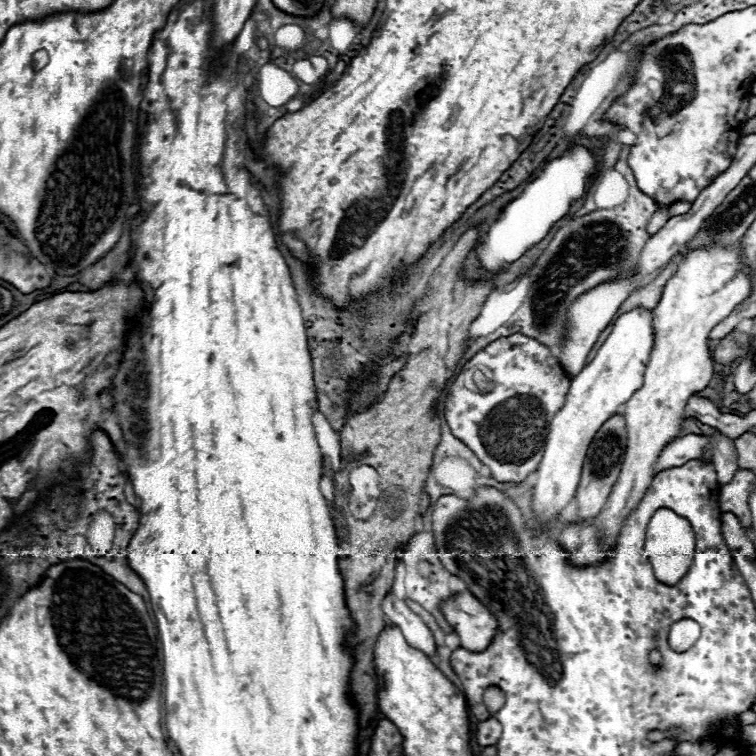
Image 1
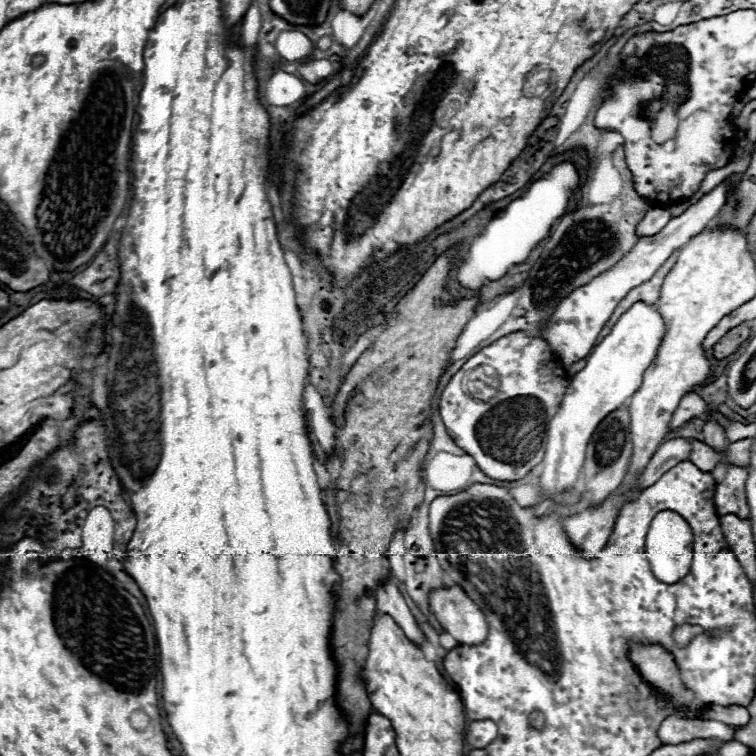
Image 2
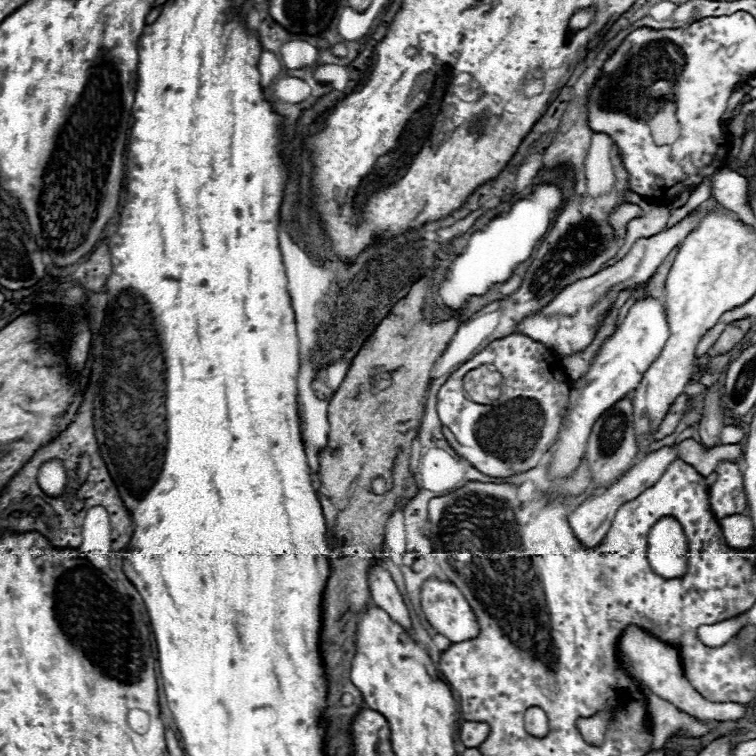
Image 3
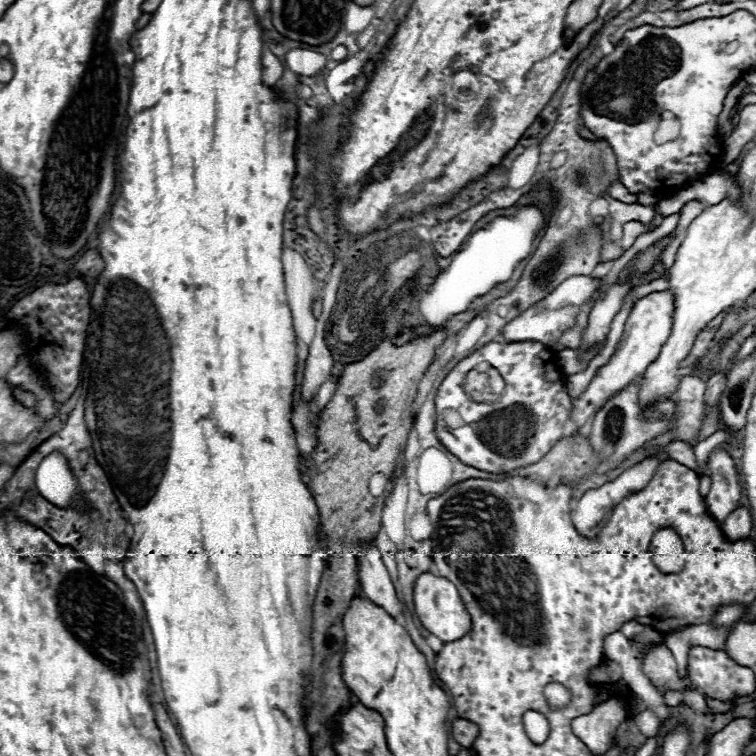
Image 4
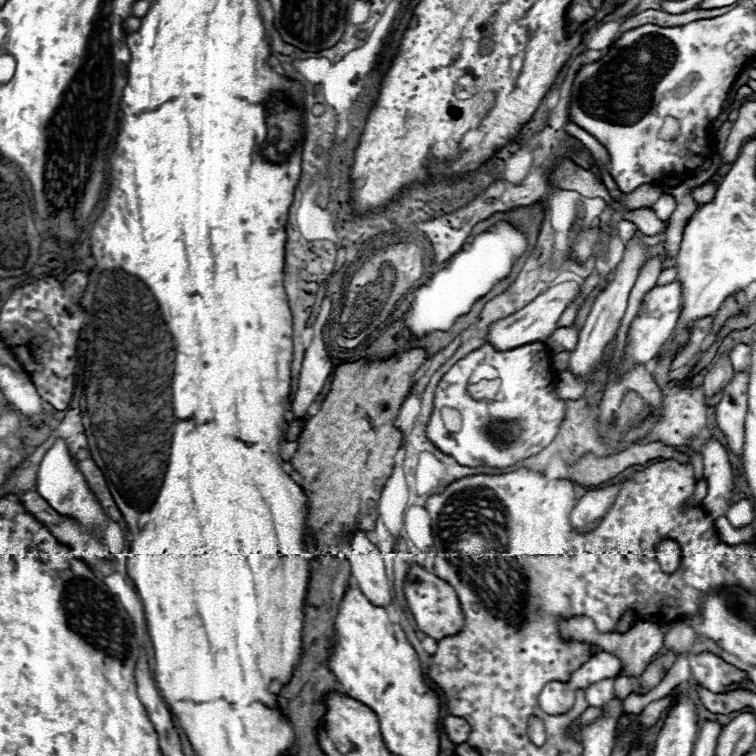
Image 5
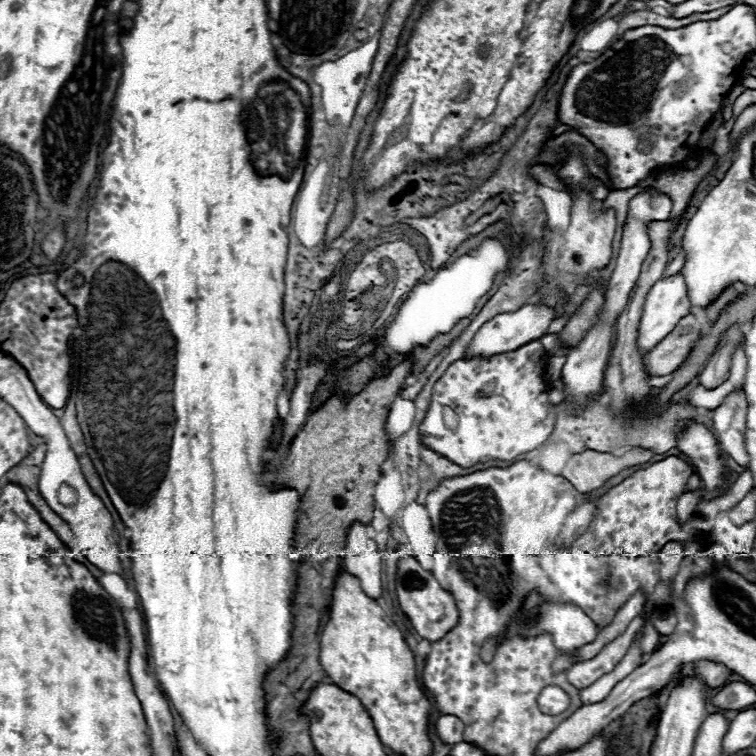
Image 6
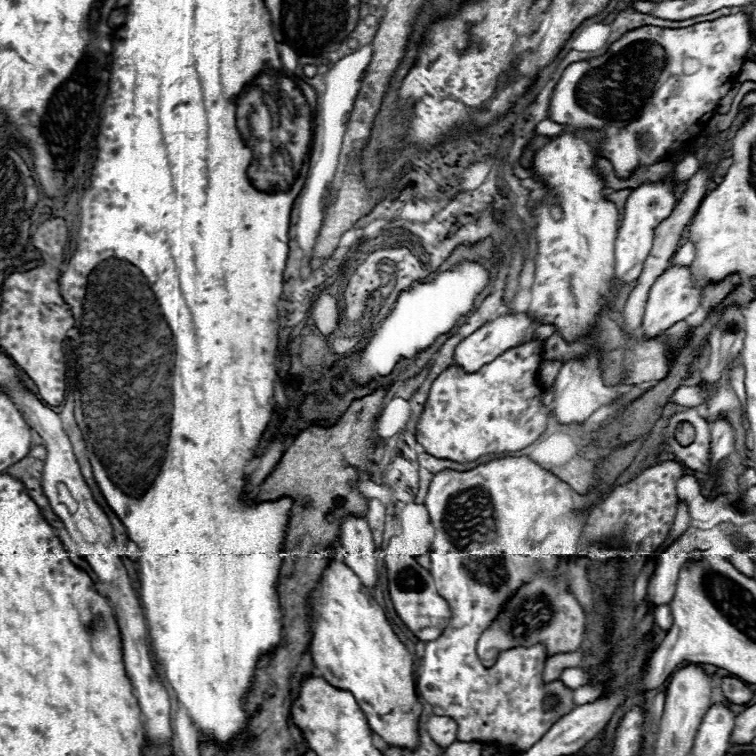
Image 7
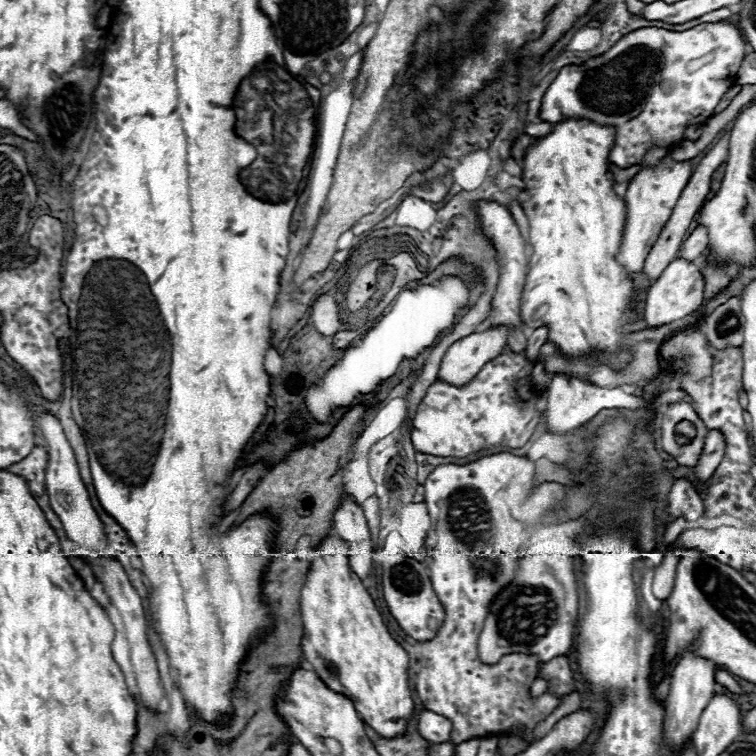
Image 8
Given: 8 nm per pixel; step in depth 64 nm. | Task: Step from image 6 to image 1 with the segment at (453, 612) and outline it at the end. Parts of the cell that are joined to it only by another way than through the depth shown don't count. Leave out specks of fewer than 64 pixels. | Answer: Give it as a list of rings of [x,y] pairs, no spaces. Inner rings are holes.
[[[462,592],[458,598],[442,604],[442,612],[466,650],[482,652],[496,636],[496,616],[470,592]]]

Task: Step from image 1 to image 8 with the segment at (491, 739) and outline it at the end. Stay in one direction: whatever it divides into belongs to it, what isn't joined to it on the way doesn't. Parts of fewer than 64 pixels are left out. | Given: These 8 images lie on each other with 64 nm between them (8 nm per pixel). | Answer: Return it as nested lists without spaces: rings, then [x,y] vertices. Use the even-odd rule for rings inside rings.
[[[422,710],[418,730],[428,742],[434,742],[434,744],[436,742],[450,742],[452,722],[440,714],[434,714],[430,710]]]

